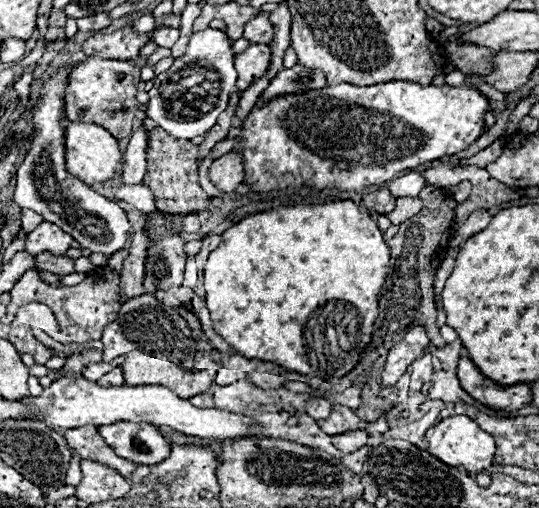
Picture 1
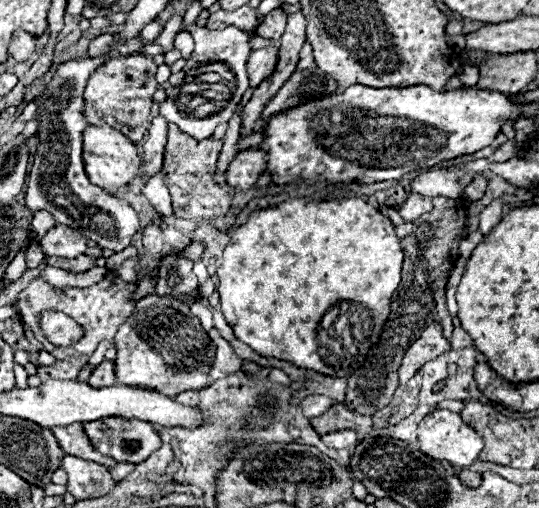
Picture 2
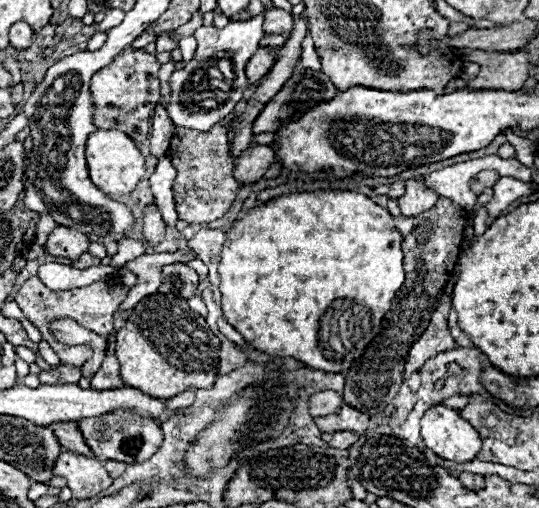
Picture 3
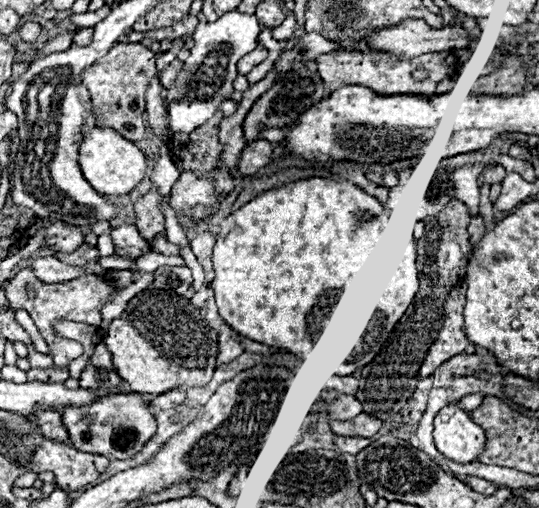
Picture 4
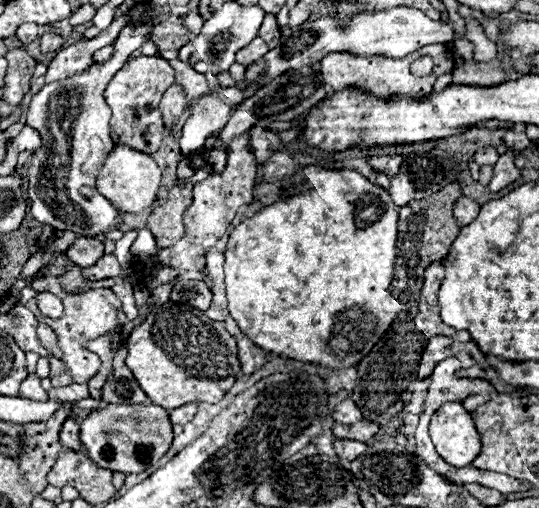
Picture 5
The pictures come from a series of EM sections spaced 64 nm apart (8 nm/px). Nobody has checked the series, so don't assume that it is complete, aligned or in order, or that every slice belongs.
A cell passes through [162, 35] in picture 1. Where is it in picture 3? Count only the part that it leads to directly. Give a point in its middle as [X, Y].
[187, 44]

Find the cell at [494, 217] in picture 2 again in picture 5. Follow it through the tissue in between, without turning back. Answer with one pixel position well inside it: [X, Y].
[505, 173]

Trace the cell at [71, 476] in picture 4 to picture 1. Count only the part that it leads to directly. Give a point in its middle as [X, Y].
[100, 484]

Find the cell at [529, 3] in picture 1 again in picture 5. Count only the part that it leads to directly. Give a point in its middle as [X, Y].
[526, 6]

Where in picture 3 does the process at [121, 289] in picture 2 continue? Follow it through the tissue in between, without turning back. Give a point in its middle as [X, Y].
[95, 307]

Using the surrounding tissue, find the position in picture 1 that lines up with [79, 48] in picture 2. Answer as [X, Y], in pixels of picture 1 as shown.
[67, 46]

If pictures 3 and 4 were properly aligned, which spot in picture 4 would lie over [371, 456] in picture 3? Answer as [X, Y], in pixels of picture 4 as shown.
[381, 461]

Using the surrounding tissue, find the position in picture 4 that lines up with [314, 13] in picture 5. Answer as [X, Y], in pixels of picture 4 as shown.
[314, 19]

